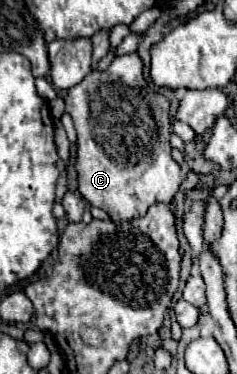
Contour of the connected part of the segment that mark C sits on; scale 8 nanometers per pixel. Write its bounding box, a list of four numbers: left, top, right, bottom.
[64,53,184,223]

